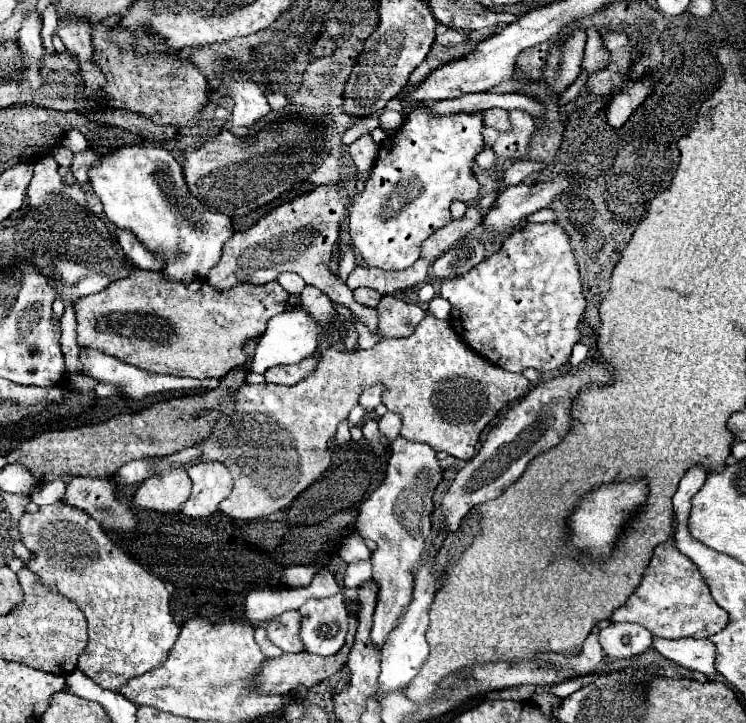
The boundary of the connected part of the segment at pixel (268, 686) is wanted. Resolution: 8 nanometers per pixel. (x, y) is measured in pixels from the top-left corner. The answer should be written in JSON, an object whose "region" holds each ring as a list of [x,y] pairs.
{"region":[[[350,616],[350,630],[348,630],[348,636],[346,636],[346,644],[334,656],[318,656],[318,654],[310,654],[310,652],[300,652],[300,654],[282,654],[278,658],[266,658],[262,668],[260,668],[260,674],[256,678],[258,692],[282,692],[282,694],[288,694],[296,686],[312,688],[312,686],[320,684],[322,680],[338,674],[348,662],[348,654],[350,654],[350,648],[354,644],[356,628],[358,628],[358,620],[354,616]]]}

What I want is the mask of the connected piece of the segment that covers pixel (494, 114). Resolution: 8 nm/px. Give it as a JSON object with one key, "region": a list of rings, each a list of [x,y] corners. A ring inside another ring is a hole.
{"region":[[[490,108],[484,112],[484,122],[486,126],[492,126],[500,132],[508,132],[510,130],[510,120],[508,120],[510,112],[502,110],[502,108]]]}

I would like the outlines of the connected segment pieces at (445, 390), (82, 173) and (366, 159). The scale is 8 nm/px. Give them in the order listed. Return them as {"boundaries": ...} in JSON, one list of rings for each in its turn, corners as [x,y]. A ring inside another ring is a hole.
{"boundaries":[[[[426,314],[414,334],[408,338],[384,338],[374,348],[358,350],[354,354],[338,348],[326,348],[318,358],[316,370],[294,386],[276,386],[268,382],[258,386],[240,386],[234,396],[234,414],[218,416],[212,434],[202,440],[202,454],[198,462],[220,462],[228,468],[234,480],[234,488],[230,496],[220,502],[220,510],[234,520],[248,520],[286,508],[330,466],[332,458],[328,442],[334,438],[338,422],[348,418],[350,410],[358,404],[362,388],[374,384],[382,384],[386,388],[384,404],[388,410],[402,416],[402,438],[428,444],[436,452],[444,450],[460,460],[470,460],[476,454],[480,432],[508,402],[522,398],[530,386],[522,374],[510,374],[488,360],[482,360],[482,356],[478,356],[460,340],[454,328],[450,328],[448,320],[438,320],[432,314]]],[[[88,148],[86,152],[74,154],[74,160],[72,160],[70,170],[72,170],[72,174],[74,174],[74,178],[76,178],[78,182],[88,182],[88,180],[86,180],[86,170],[90,168],[90,164],[92,164],[96,158],[100,158],[100,154],[96,154],[92,148]]],[[[369,134],[361,136],[349,145],[349,154],[358,171],[369,171],[378,155],[379,147]]]]}

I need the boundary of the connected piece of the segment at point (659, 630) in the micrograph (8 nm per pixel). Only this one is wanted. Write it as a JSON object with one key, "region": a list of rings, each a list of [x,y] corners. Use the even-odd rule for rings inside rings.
{"region":[[[670,538],[654,548],[654,556],[644,572],[642,584],[624,606],[612,612],[610,620],[640,624],[660,638],[710,638],[728,624],[728,612],[712,598],[708,584],[698,572],[698,566],[688,560],[688,556],[676,548],[674,538]]]}

